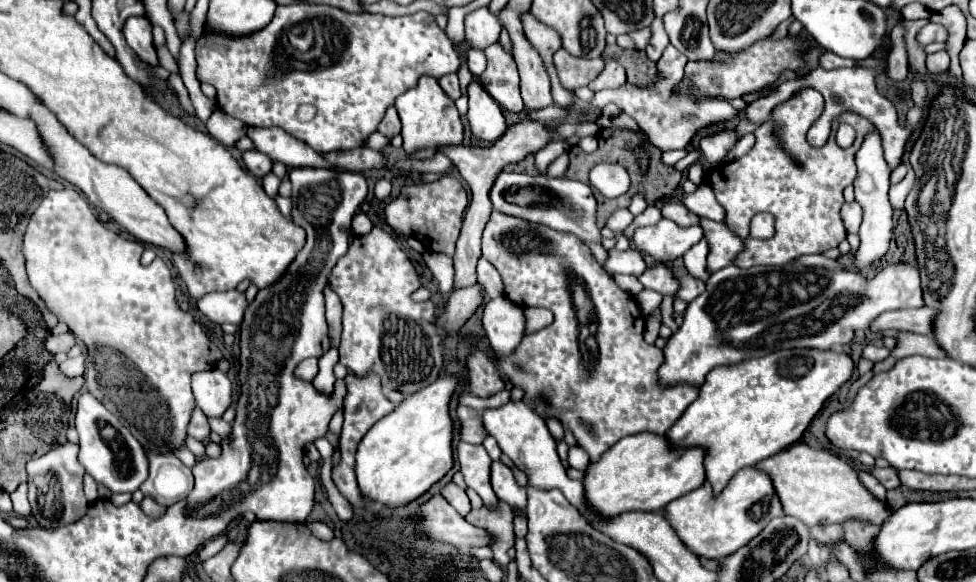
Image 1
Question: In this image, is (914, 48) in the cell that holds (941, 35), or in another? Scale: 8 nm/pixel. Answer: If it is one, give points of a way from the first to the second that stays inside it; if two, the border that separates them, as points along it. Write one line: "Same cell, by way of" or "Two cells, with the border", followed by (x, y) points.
Two cells, with the border (925, 47), (923, 47), (918, 42), (917, 34), (921, 31), (921, 28), (924, 28), (930, 21)

